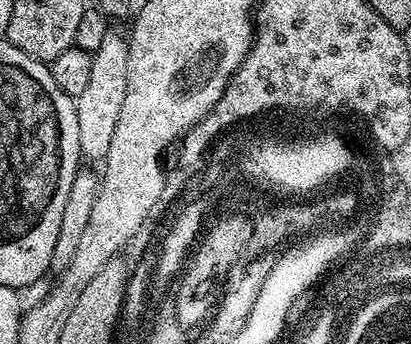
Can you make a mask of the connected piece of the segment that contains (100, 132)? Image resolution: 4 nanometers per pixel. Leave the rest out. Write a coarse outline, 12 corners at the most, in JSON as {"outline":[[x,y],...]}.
{"outline":[[109,31],[74,100],[81,154],[103,162],[126,100],[128,38]]}

